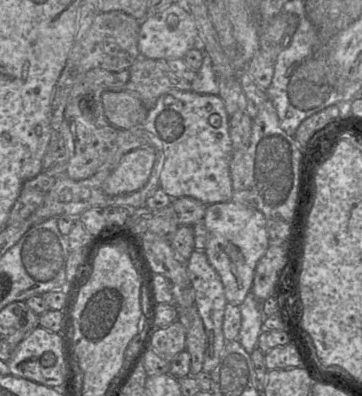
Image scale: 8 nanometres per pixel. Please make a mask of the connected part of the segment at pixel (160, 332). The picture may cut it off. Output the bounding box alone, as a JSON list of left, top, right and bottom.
[149,321,186,361]

